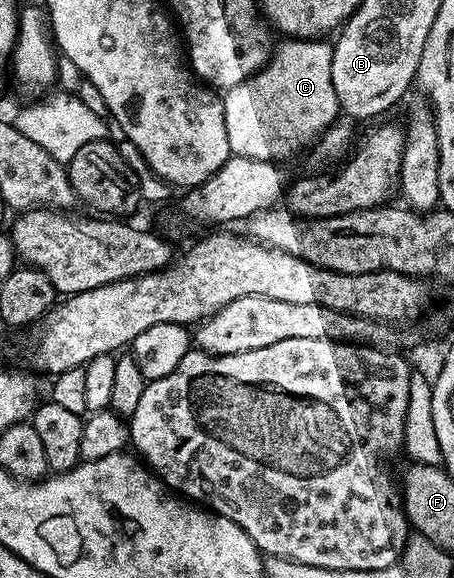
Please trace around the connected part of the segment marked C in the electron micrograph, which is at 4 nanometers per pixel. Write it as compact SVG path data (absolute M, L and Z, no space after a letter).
M322 38L283 39L266 67L240 86L225 89L221 99L233 155L285 161L286 152L298 152L306 143L307 147L339 119L336 90L332 90L332 47L326 42Z

